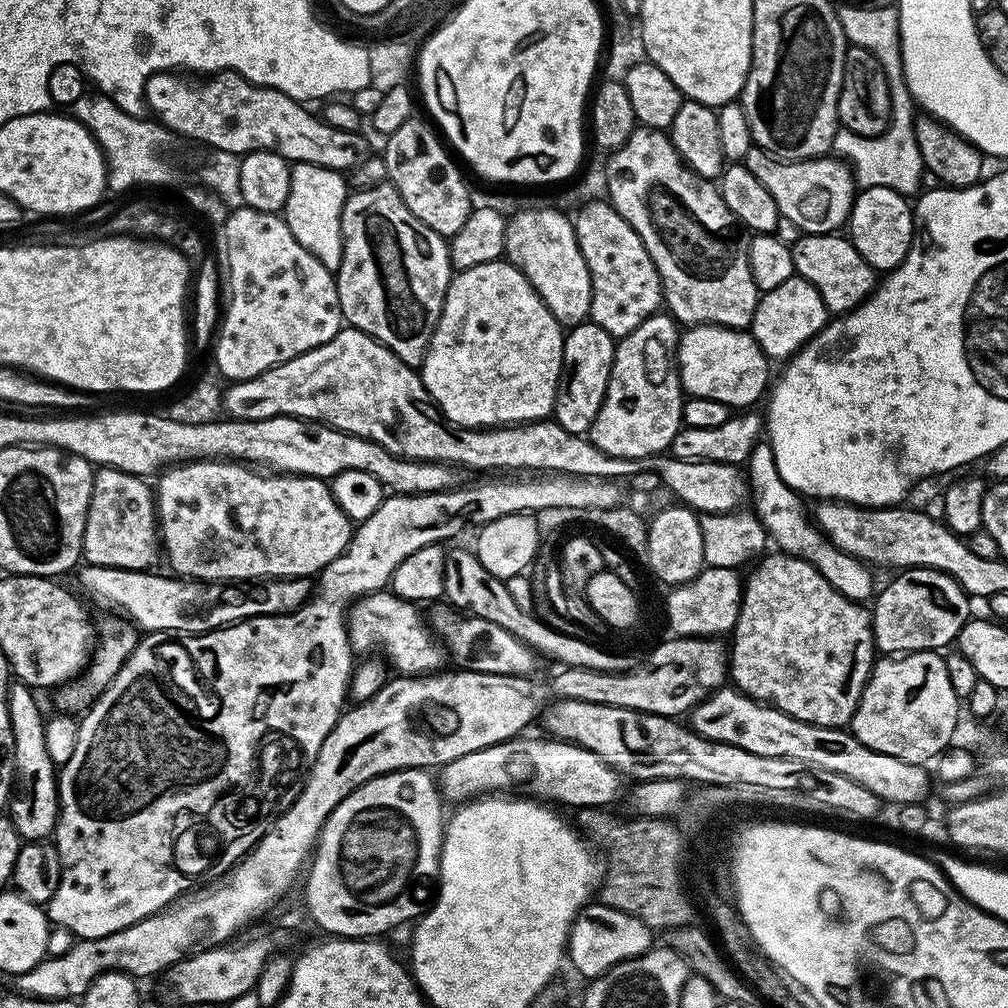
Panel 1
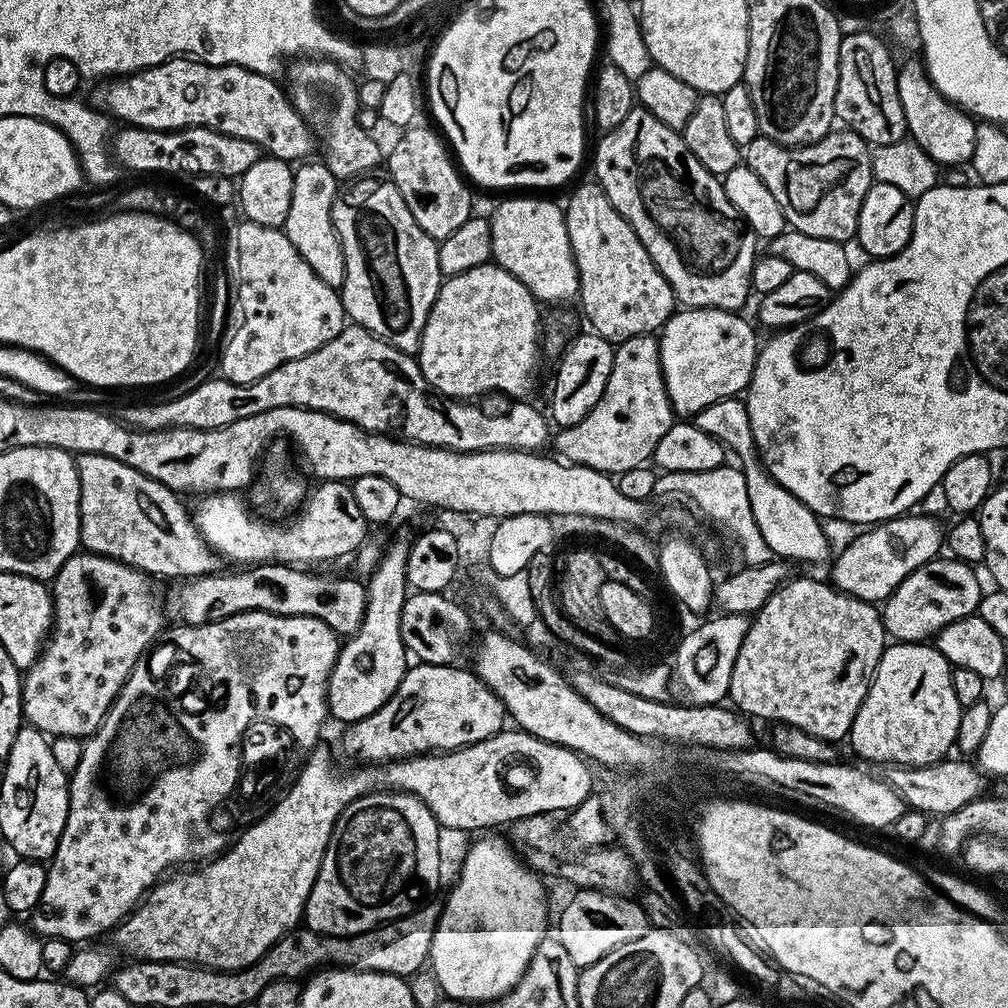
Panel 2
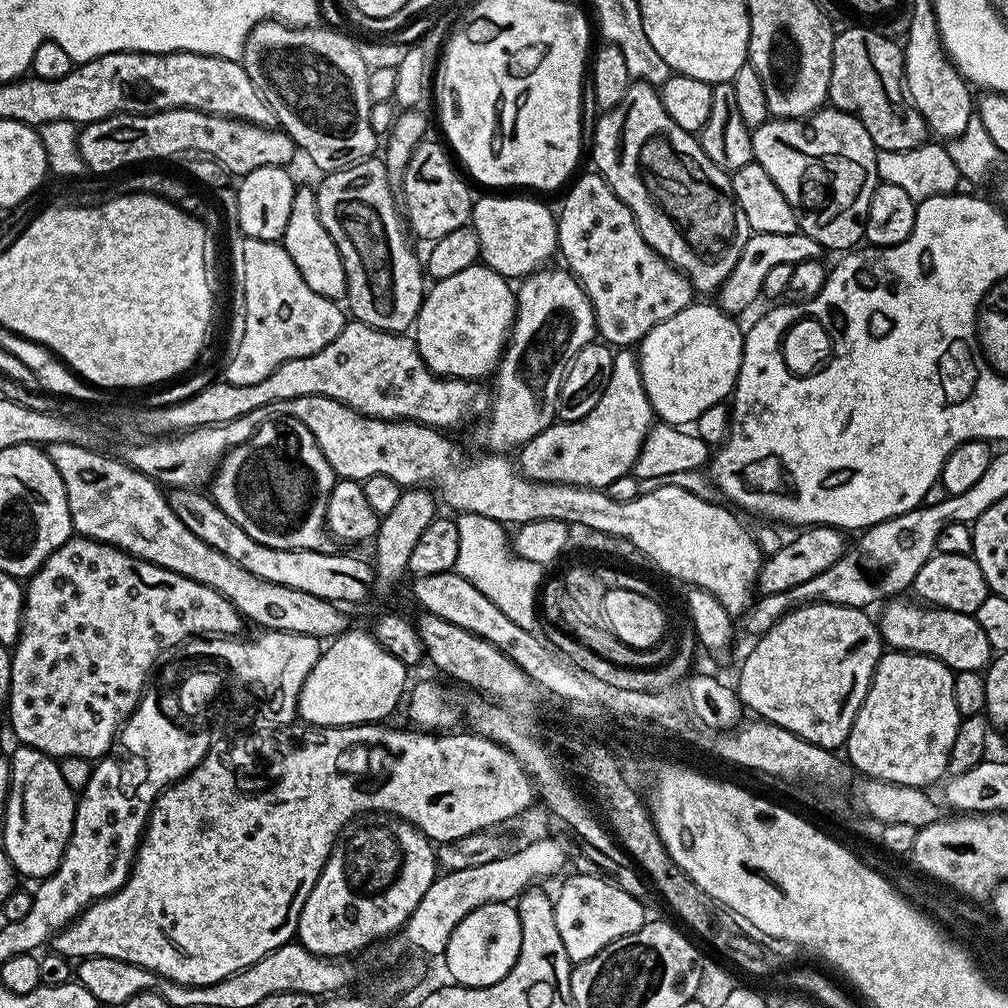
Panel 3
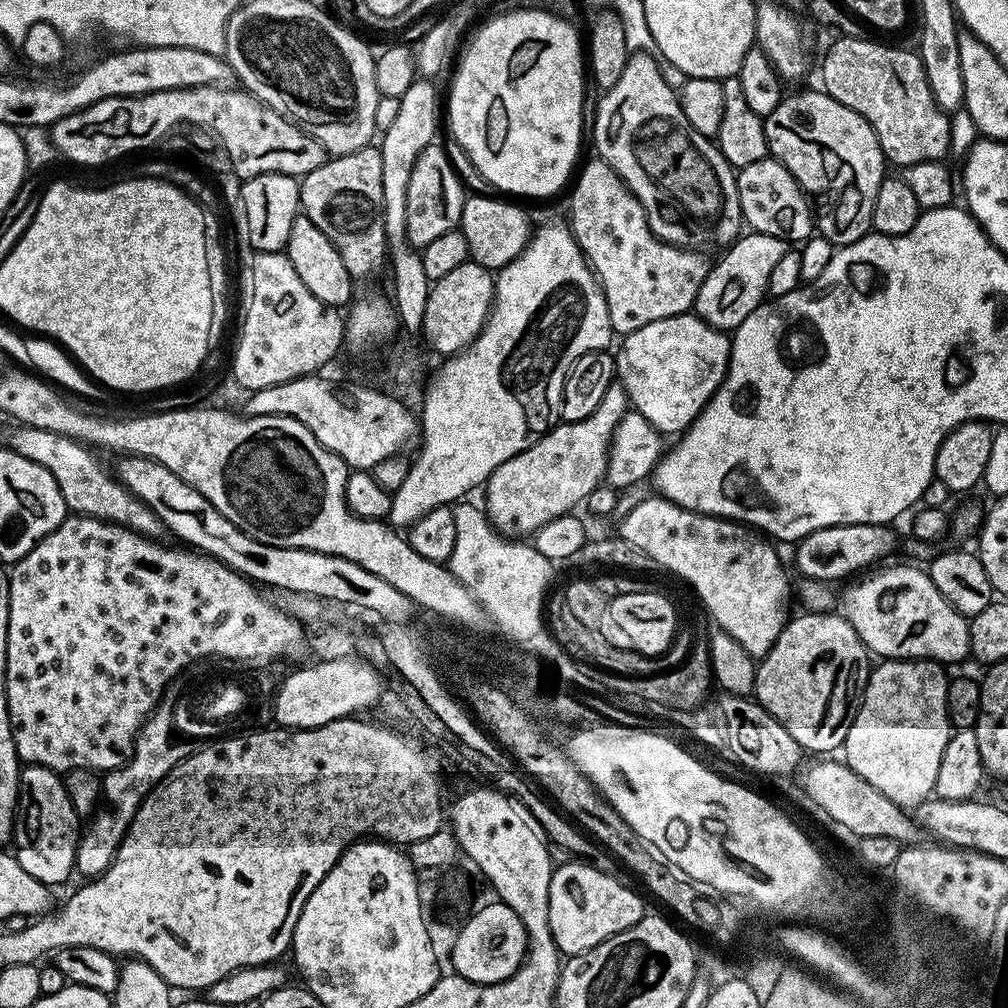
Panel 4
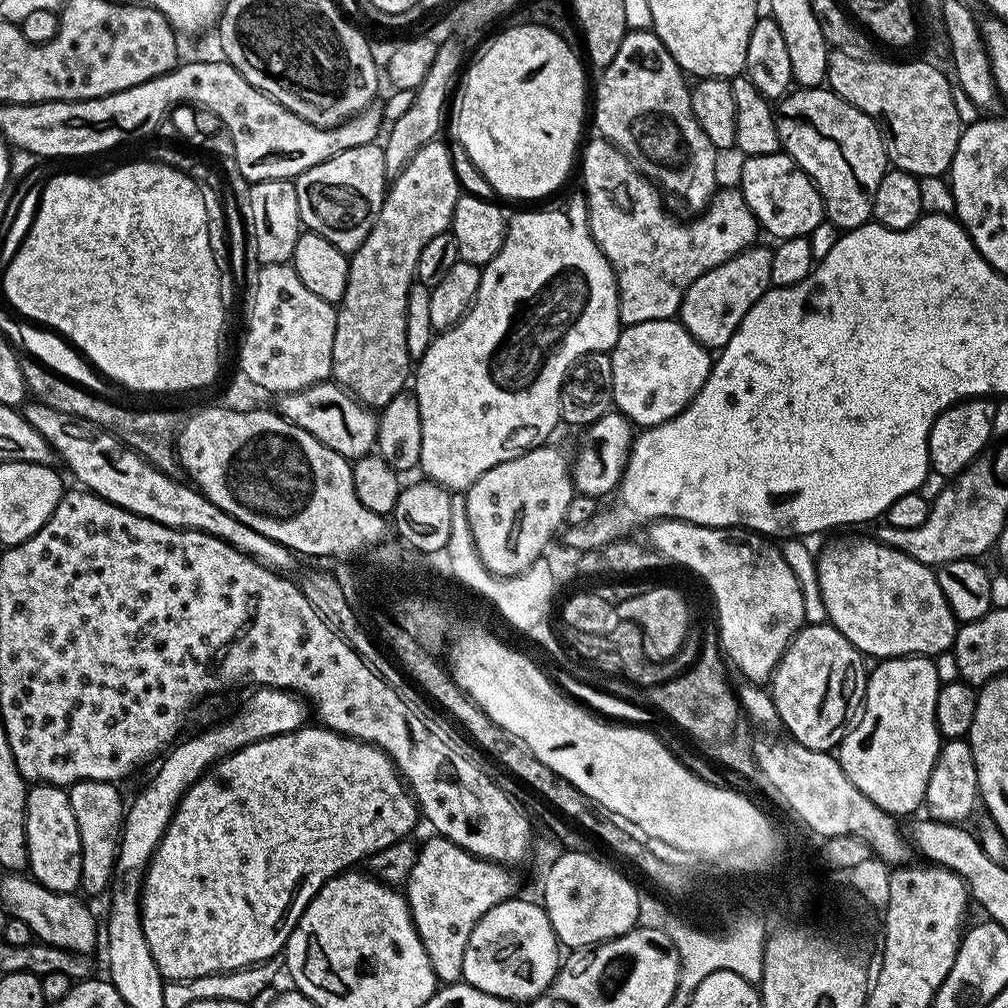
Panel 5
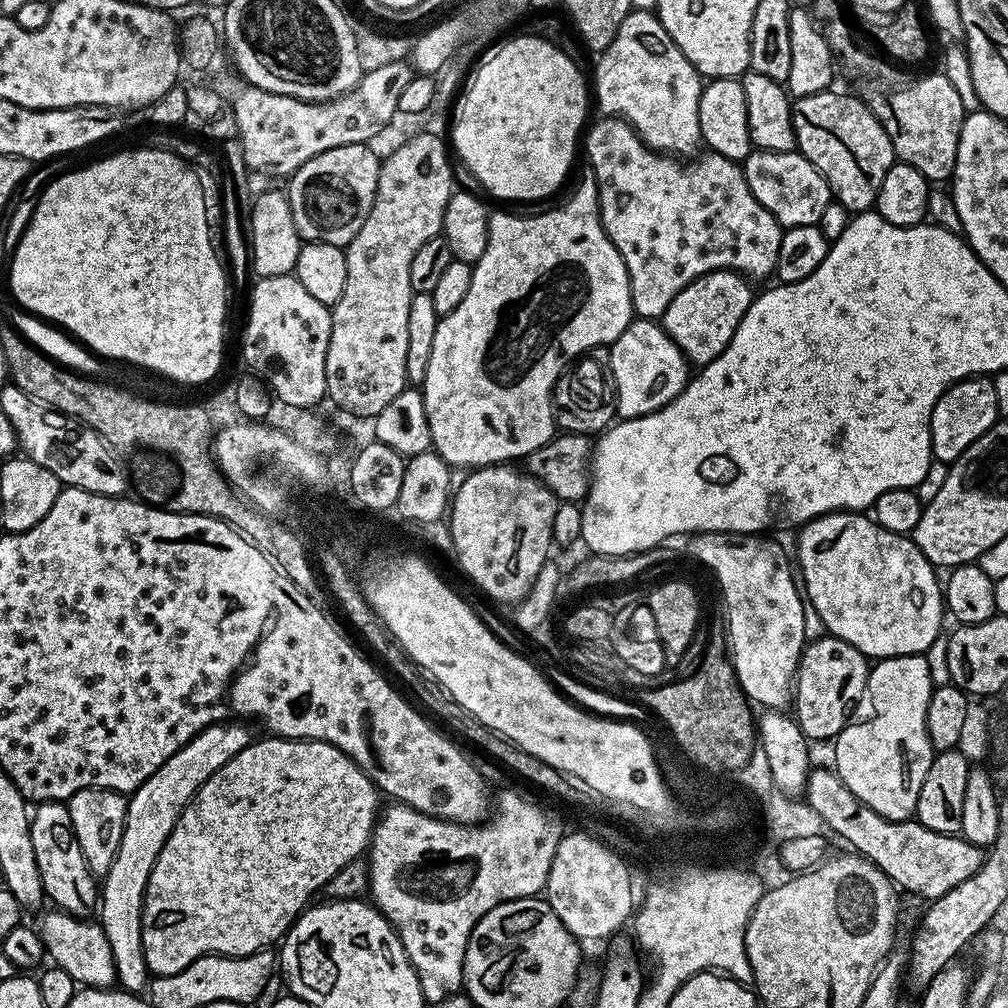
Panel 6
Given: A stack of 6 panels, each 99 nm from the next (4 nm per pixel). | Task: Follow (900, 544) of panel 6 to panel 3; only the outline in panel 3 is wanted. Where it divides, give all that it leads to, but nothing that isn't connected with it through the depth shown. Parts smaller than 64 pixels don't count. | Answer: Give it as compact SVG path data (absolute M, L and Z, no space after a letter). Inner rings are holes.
M893 598L879 609L880 639L889 649L933 656L935 660L940 660L947 668L951 668L953 673L987 669L994 653L982 626L978 626L975 615L929 606L915 599L904 599L908 598Z

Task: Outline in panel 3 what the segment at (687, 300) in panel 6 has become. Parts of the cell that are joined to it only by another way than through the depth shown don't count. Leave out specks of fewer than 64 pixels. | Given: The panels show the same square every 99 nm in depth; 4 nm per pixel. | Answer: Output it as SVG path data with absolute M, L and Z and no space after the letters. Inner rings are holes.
M799 230L794 234L752 232L742 250L742 258L738 258L738 266L734 266L734 270L730 270L730 274L725 278L718 290L720 308L723 312L729 314L741 314L740 312L746 311L756 299L761 299L764 283L766 282L766 273L773 266L779 264L794 265L807 260L820 260L821 256L820 244L814 242L814 238L810 238L806 233Z

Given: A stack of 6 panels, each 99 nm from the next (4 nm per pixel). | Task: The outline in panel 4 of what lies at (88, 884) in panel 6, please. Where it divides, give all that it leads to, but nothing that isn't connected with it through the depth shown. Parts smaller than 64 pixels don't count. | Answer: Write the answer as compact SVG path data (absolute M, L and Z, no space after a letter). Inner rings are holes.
M24 764L20 770L20 793L16 799L16 830L14 855L38 882L49 886L64 884L76 867L78 817L64 789L64 781L57 773L37 764Z

